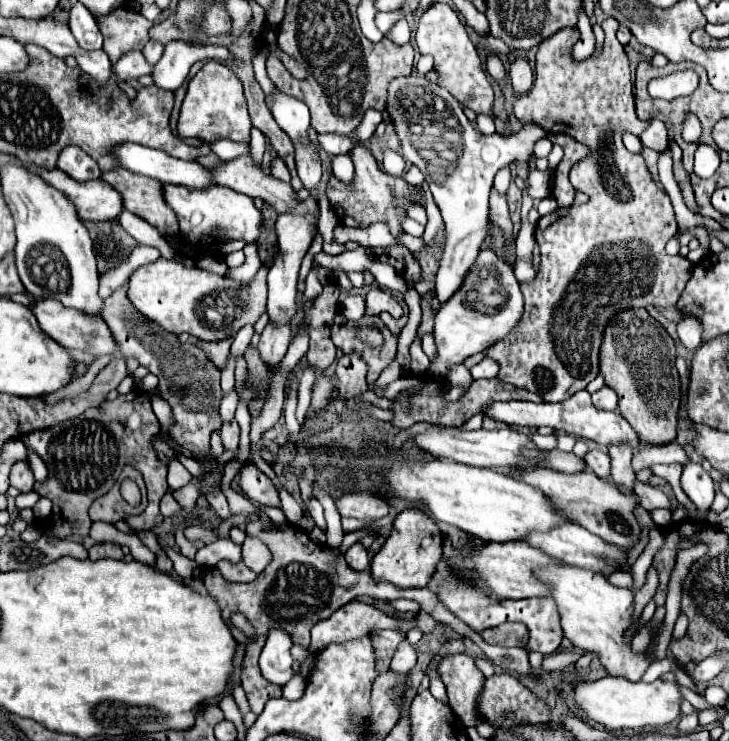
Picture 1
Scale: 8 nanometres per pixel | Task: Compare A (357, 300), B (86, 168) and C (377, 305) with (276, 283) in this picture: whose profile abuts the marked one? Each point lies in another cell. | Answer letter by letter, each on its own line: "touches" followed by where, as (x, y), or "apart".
A: apart
B: apart
C: apart

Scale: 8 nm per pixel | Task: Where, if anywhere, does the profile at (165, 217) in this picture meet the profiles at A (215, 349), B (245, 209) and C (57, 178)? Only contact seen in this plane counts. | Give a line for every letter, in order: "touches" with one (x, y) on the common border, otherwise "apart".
A: apart
B: touches (171, 209)
C: touches (116, 190)

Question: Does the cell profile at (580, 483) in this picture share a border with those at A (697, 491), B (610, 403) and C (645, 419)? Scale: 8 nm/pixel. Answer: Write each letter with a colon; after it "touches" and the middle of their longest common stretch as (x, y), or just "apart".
A: apart
B: apart
C: apart

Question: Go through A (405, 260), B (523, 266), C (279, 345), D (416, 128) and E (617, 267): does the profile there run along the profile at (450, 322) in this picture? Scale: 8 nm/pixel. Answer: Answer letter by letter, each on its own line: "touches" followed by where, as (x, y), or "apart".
A: apart
B: touches (516, 277)
C: apart
D: touches (464, 278)
E: touches (516, 323)

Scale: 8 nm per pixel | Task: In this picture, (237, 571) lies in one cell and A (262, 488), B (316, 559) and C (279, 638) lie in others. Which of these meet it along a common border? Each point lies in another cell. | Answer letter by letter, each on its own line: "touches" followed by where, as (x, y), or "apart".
A: apart
B: touches (233, 581)
C: apart

